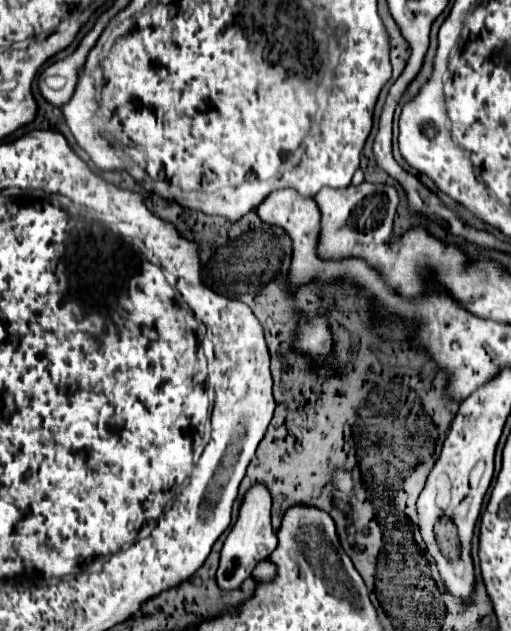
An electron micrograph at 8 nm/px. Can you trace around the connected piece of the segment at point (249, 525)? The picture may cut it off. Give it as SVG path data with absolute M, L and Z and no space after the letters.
M254 484L244 494L240 510L238 510L238 520L222 546L222 558L220 558L220 568L218 568L218 586L220 588L224 588L224 590L238 588L252 574L256 564L260 560L266 560L274 552L278 540L270 526L270 506L272 506L272 496L264 484Z

